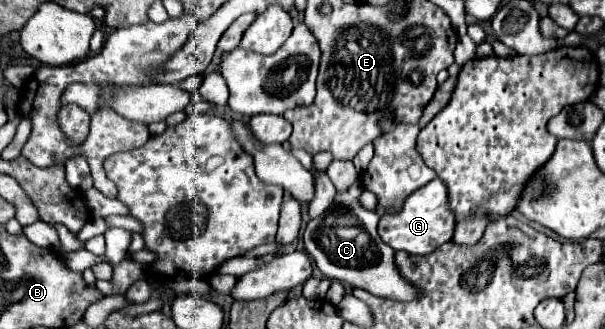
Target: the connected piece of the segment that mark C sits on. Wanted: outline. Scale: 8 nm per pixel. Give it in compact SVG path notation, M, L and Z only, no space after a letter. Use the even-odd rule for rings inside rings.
M357 179L349 189L337 191L333 205L321 217L309 221L303 233L307 253L315 259L319 271L327 279L337 279L341 283L349 283L351 287L365 289L371 295L401 303L419 299L423 291L417 285L411 285L411 281L407 281L405 277L401 277L395 265L395 251L377 235L379 215L359 203L361 193L363 185Z

